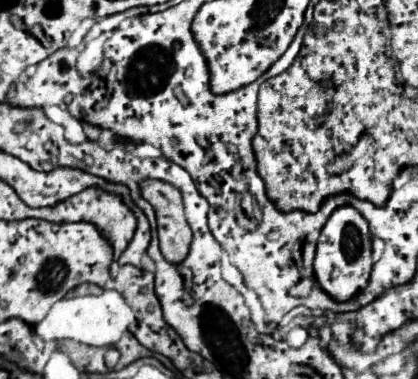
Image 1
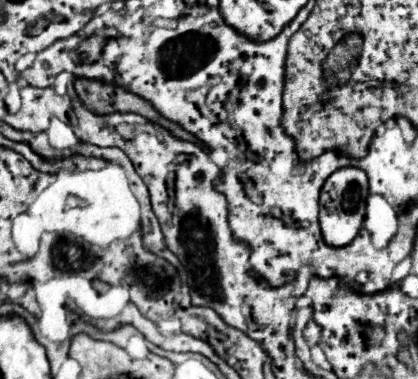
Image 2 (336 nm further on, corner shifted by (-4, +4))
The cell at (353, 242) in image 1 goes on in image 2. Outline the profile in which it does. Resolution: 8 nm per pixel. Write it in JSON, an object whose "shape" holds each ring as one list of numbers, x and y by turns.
{"shape":[[346,166,328,176,328,180,320,190,320,228,328,244,344,246,354,240,366,214,366,196,368,196,368,178,364,170]]}

